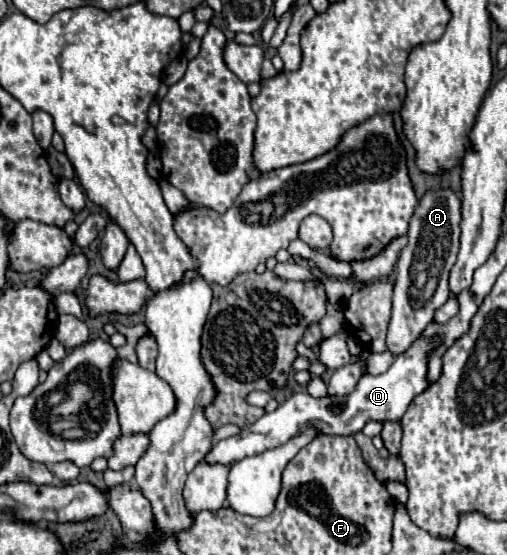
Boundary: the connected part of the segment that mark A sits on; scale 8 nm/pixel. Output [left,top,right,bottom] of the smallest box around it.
[388,188,460,356]

